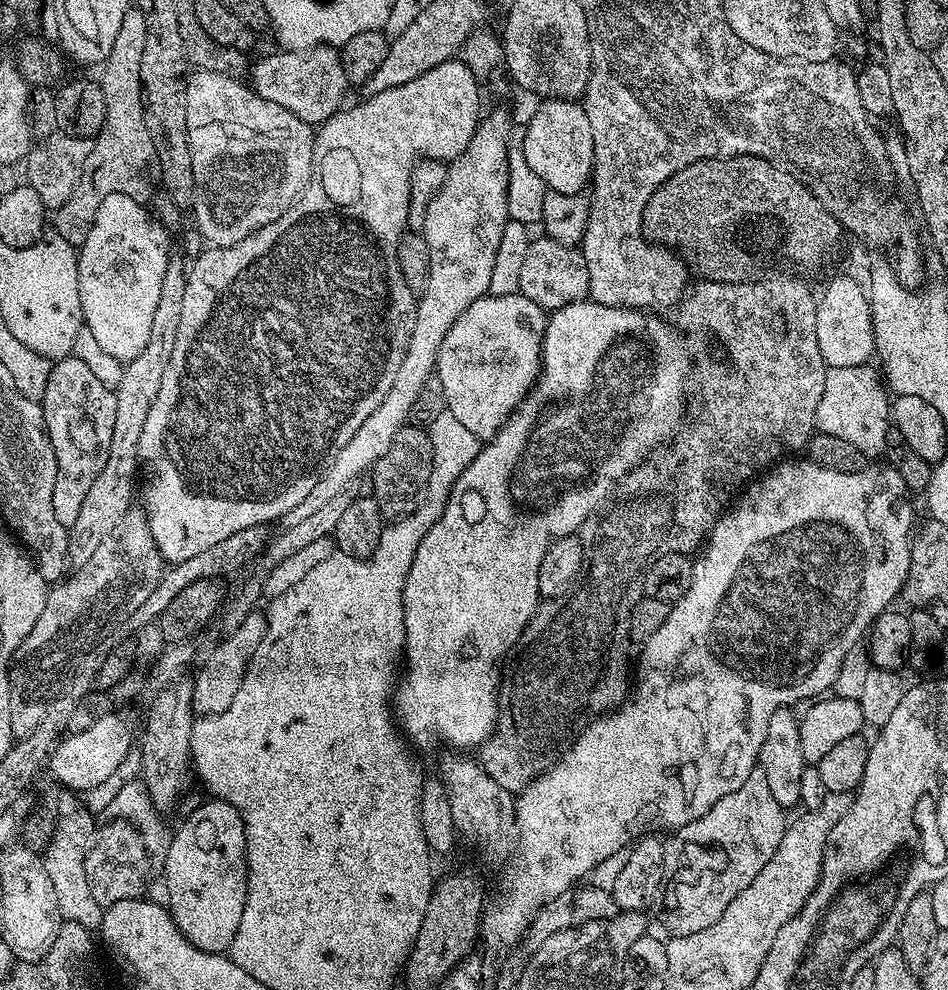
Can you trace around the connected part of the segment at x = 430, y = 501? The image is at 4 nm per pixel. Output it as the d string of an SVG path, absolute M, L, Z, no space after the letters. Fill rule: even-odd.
M444 409L442 414L434 418L434 422L428 425L427 434L431 438L431 449L434 450L434 457L431 459L430 477L426 486L423 487L423 494L420 495L418 506L410 514L393 519L387 523L380 532L378 546L367 557L372 564L396 564L396 568L404 568L405 576L409 576L410 564L422 538L429 532L430 526L442 516L442 510L449 498L454 481L461 476L463 470L470 466L470 462L480 453L482 442L471 433L453 413ZM390 524L390 525L388 525ZM416 532L416 536L412 536Z

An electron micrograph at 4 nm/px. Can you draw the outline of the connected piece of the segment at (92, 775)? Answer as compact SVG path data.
M108 710L104 715L98 717L90 726L86 726L86 730L81 732L72 732L65 735L57 744L56 749L52 751L50 757L50 769L52 768L52 776L60 784L65 784L68 788L73 788L76 794L85 794L92 787L101 785L106 778L113 774L121 765L128 752L133 751L134 736L132 740L132 724L124 716L119 716L119 711Z

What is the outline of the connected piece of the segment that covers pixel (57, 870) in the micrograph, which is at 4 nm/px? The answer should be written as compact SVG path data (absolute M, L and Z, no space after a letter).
M79 799L76 800L68 800L65 804L63 801L59 805L56 833L42 855L46 870L50 873L54 894L58 894L61 917L65 921L86 926L89 930L96 930L102 922L105 908L94 899L94 894L90 894L90 882L86 882L86 854L98 824L85 805Z

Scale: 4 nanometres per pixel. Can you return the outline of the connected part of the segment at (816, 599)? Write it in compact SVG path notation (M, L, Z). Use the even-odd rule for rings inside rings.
M800 458L781 459L763 474L757 475L739 493L735 501L737 504L733 503L716 521L716 525L706 537L706 547L695 557L690 590L686 590L686 594L672 604L666 623L639 649L640 669L637 672L635 669L634 687L628 699L620 707L597 716L580 733L579 738L572 743L572 747L557 764L546 769L515 797L514 848L520 851L520 872L505 874L504 881L500 884L500 893L496 896L496 904L489 903L485 907L484 915L480 917L479 939L490 951L500 952L511 944L517 945L535 918L536 912L544 904L560 897L567 897L581 881L591 877L592 871L609 856L624 852L641 836L668 834L702 818L702 814L706 814L710 806L718 802L718 798L726 798L726 794L734 794L734 790L740 789L742 782L746 782L746 778L750 778L750 774L758 767L762 742L766 738L766 726L770 726L774 710L796 706L799 700L808 702L813 698L823 697L832 688L834 678L838 678L842 658L846 658L852 647L865 639L878 614L893 607L892 599L901 595L910 570L914 535L914 524L912 528L914 494L908 489L906 482L902 482L902 477L887 466L881 468L866 466L857 472L839 472L826 466L818 466L807 458L796 459Z

